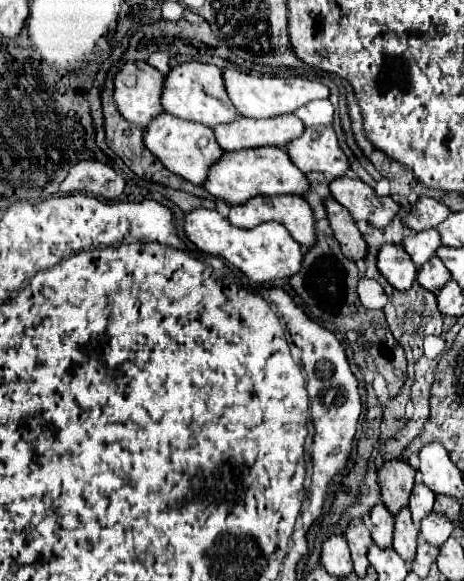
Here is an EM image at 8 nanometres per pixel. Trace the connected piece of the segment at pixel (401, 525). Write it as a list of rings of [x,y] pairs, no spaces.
[[[409,508],[401,510],[397,516],[395,516],[395,534],[393,534],[393,550],[405,558],[407,564],[413,562],[415,554],[417,554],[417,536],[419,536],[419,530],[417,526],[413,524],[411,520],[411,512]]]

